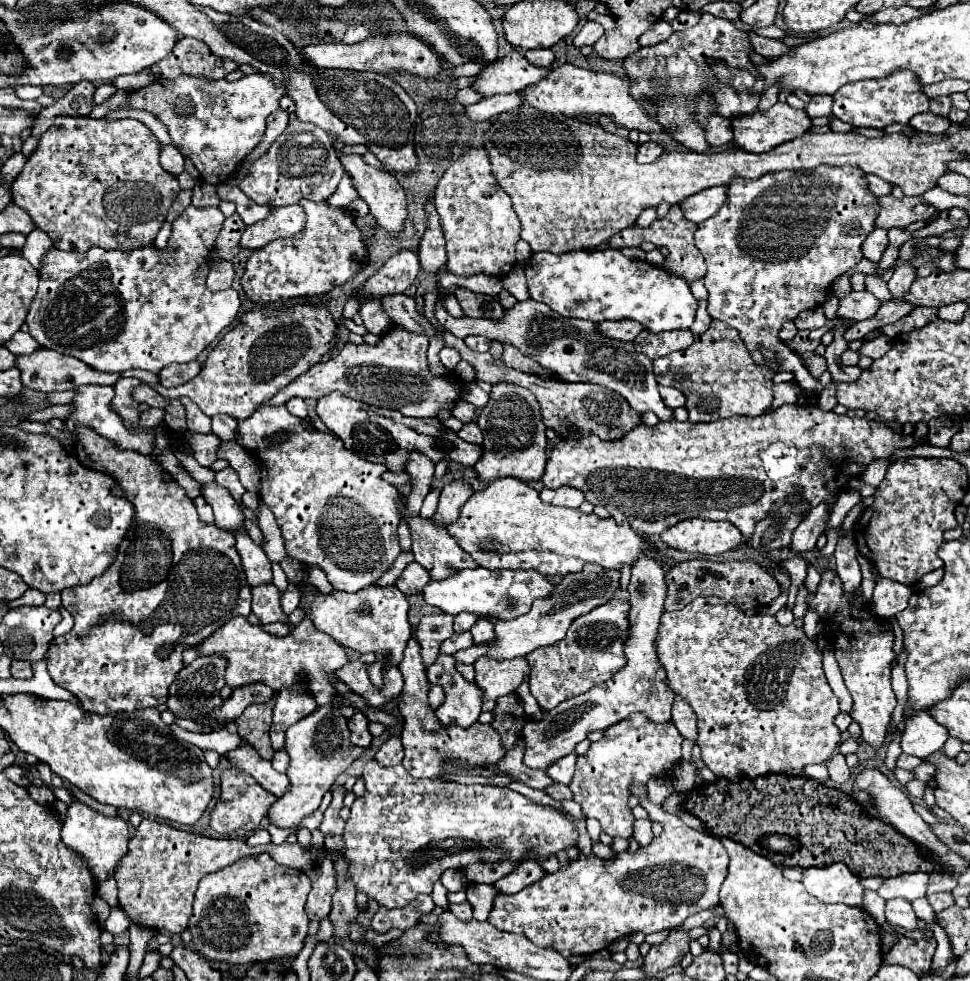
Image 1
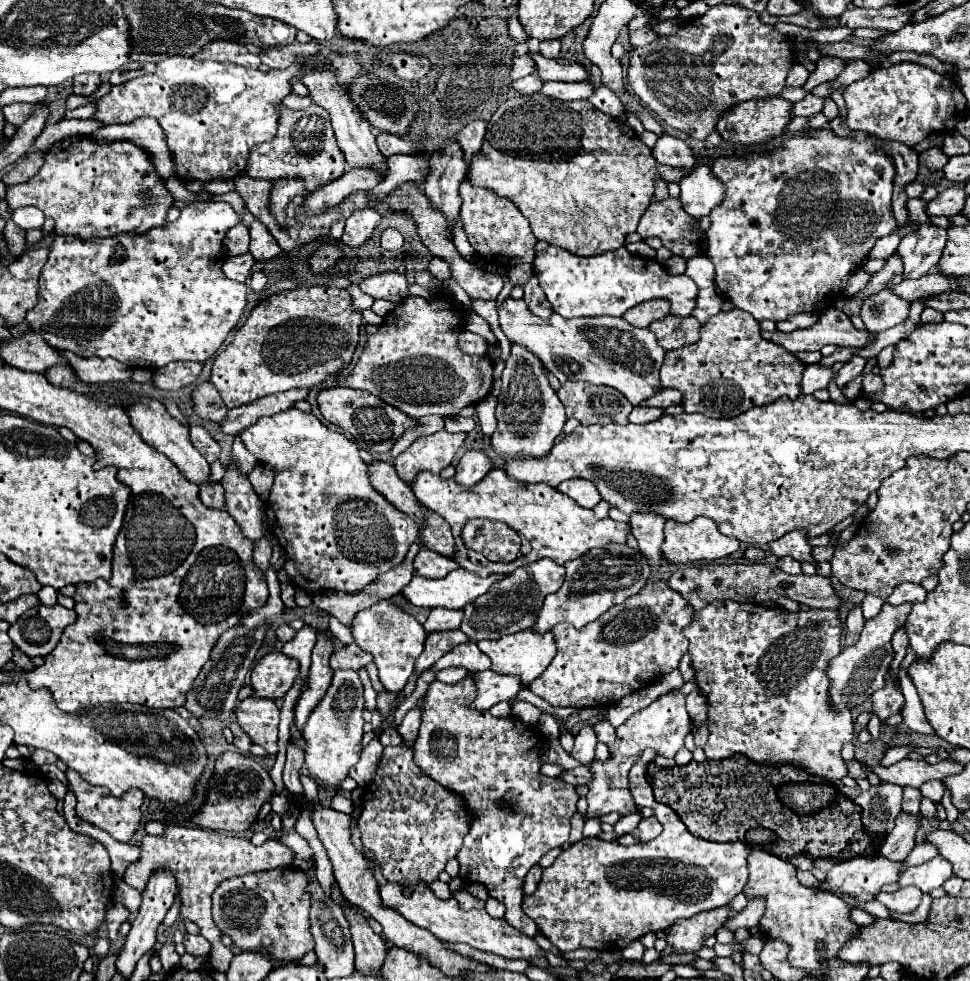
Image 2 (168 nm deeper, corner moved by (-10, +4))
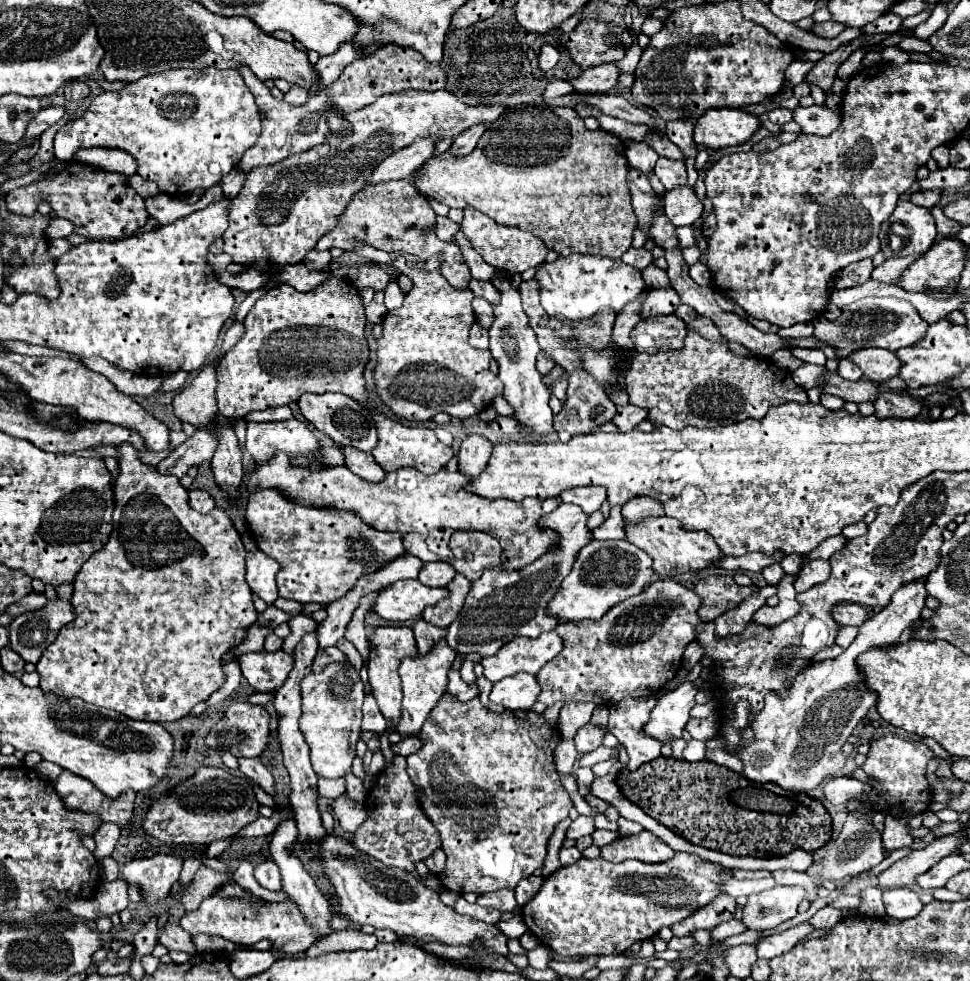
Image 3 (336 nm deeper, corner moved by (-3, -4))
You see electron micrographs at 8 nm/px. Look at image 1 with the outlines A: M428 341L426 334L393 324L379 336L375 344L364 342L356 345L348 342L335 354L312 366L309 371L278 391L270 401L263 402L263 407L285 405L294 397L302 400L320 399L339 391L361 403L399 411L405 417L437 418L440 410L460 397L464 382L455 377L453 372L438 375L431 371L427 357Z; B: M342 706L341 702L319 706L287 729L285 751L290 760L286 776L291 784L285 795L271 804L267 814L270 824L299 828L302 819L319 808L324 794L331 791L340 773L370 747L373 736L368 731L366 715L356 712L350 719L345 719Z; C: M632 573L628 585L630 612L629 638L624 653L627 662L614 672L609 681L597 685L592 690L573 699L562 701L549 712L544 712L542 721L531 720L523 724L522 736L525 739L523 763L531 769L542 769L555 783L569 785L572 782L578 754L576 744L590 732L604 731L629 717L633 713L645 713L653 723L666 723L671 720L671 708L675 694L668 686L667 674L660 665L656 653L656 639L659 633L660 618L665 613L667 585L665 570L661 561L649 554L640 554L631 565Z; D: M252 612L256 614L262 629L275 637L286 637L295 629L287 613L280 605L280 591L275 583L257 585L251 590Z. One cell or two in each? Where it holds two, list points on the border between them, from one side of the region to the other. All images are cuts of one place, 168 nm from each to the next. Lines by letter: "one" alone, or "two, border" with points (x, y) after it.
A: one
B: two, border (349, 719), (349, 739), (365, 749)
C: two, border (574, 752), (566, 753), (545, 770)
D: two, border (262, 625), (270, 621), (280, 621), (285, 623), (291, 631)

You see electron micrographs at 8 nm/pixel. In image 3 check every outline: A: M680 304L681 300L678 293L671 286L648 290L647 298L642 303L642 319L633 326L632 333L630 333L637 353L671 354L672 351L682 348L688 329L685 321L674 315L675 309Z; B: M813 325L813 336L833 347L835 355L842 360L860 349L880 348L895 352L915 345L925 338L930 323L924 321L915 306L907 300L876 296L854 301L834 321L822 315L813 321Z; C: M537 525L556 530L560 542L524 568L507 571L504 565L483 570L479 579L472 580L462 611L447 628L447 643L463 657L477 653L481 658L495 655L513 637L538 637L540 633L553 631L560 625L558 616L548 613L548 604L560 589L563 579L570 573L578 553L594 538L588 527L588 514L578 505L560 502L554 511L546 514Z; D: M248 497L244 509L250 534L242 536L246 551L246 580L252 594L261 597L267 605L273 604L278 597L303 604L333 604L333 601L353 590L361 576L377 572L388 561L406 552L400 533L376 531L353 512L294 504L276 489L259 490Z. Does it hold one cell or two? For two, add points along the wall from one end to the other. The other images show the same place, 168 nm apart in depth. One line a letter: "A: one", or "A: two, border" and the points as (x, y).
A: two, border (673, 314), (652, 315), (642, 318)
B: one
C: one
D: two, border (251, 533), (254, 543), (279, 565), (275, 576), (278, 596)

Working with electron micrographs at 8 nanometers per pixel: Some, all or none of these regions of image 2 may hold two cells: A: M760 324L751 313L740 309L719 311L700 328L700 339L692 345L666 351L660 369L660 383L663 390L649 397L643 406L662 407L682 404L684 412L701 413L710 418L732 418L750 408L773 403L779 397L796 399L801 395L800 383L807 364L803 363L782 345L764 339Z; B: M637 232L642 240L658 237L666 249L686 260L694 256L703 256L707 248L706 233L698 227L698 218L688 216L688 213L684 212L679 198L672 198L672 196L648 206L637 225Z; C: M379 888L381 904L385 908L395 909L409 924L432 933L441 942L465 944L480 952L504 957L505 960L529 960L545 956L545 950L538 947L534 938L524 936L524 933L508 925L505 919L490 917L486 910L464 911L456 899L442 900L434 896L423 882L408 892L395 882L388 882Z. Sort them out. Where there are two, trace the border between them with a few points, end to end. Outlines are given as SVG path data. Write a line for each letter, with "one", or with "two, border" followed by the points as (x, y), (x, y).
A: two, border (663, 388), (676, 388), (681, 393), (682, 403)
B: one
C: one

